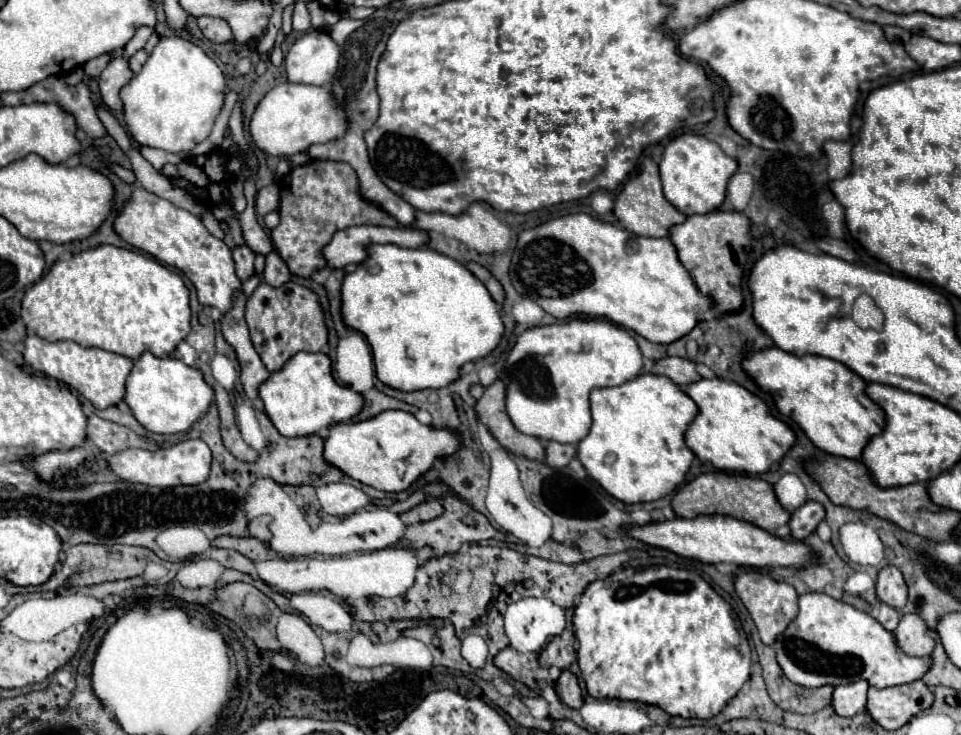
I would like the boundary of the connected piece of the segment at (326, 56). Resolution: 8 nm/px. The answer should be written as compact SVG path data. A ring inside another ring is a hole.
M310 29L288 51L284 65L290 83L330 85L340 51L324 29Z

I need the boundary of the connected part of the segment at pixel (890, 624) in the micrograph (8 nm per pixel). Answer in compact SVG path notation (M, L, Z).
M880 603L880 605L876 607L874 617L876 617L876 621L878 621L884 629L888 629L888 631L894 631L896 625L898 625L898 621L900 621L900 613L898 613L896 609L892 609L890 605L884 605L884 603Z

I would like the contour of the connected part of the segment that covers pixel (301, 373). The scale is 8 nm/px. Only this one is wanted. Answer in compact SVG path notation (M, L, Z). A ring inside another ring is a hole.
M300 351L294 357L290 357L286 361L286 365L278 371L274 371L260 387L258 387L260 399L264 403L264 411L268 415L268 419L272 421L272 425L278 429L280 435L284 437L306 437L306 435L314 435L320 429L326 429L334 423L342 423L342 421L350 421L364 405L362 395L348 389L348 387L340 387L334 377L332 377L332 365L328 355L324 353L306 353Z

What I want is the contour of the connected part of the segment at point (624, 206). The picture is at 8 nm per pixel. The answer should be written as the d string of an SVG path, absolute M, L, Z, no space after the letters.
M650 157L640 159L638 175L630 177L622 191L614 199L614 215L618 217L620 225L628 229L630 233L644 235L644 237L668 237L668 229L676 223L682 223L686 219L684 213L680 213L666 197L662 195L662 185L658 177L658 165Z

